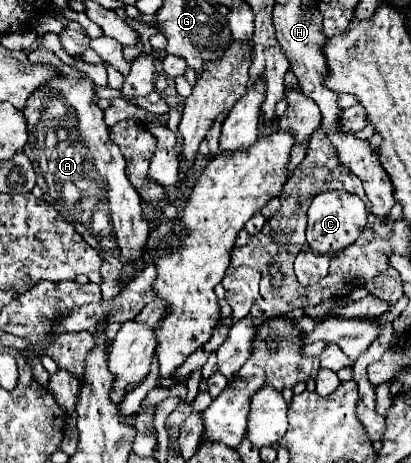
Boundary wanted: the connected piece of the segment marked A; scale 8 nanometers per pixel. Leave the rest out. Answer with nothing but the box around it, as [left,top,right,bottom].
[25,66,149,302]

